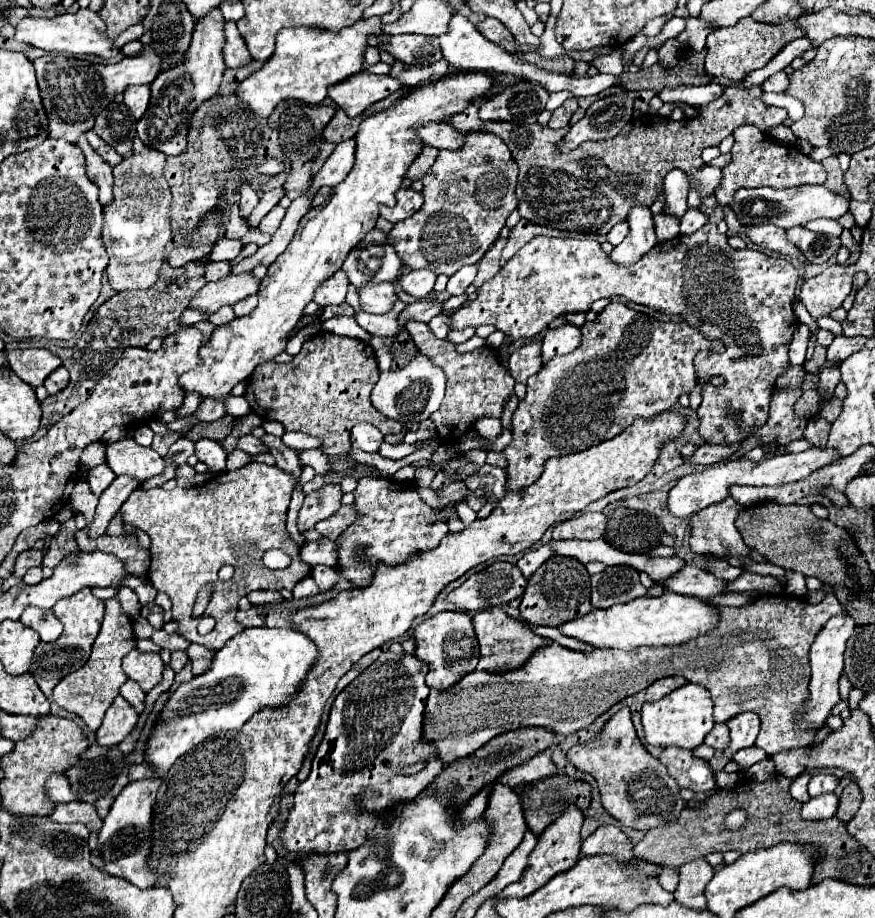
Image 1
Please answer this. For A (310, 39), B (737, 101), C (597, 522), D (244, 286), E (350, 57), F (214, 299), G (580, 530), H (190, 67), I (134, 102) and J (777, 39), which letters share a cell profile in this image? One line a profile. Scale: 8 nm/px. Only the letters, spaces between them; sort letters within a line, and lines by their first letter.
A E
B
C G
D F
H
I
J

